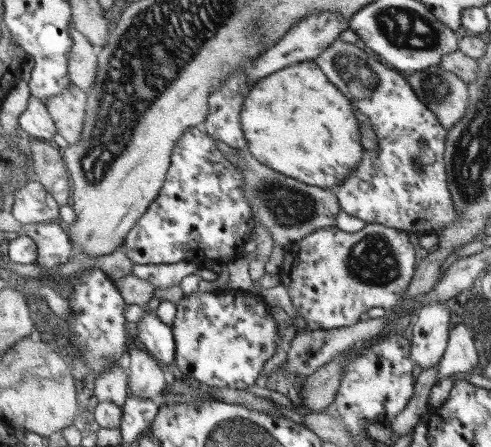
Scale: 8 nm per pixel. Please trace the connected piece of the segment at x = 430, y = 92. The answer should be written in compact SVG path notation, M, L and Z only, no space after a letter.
M438 66L403 74L419 101L436 116L439 124L449 129L467 110L467 85L451 72Z

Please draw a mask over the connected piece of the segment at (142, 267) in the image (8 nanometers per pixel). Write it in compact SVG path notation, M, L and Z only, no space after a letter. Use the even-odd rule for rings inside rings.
M182 261L177 264L133 264L132 274L152 282L155 287L170 287L187 276L198 274L201 263Z

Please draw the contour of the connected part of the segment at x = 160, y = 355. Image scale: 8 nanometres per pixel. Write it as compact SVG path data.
M145 307L143 319L136 323L137 339L161 363L175 364L177 344L172 325L167 325L157 312Z

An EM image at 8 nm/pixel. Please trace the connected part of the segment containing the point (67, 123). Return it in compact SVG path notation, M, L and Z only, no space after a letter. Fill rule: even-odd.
M72 83L63 94L53 96L47 102L47 109L57 125L57 132L69 144L79 144L85 132L88 93Z

